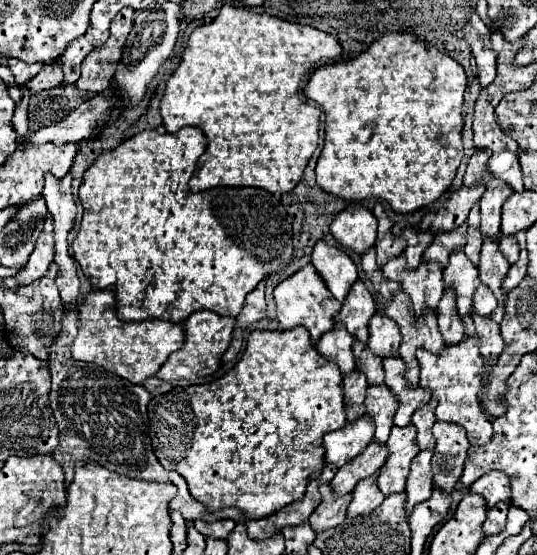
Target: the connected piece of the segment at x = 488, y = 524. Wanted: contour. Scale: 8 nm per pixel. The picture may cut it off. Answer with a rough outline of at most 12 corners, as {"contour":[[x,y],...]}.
{"contour":[[498,502],[488,510],[486,536],[502,532],[512,502]]}

